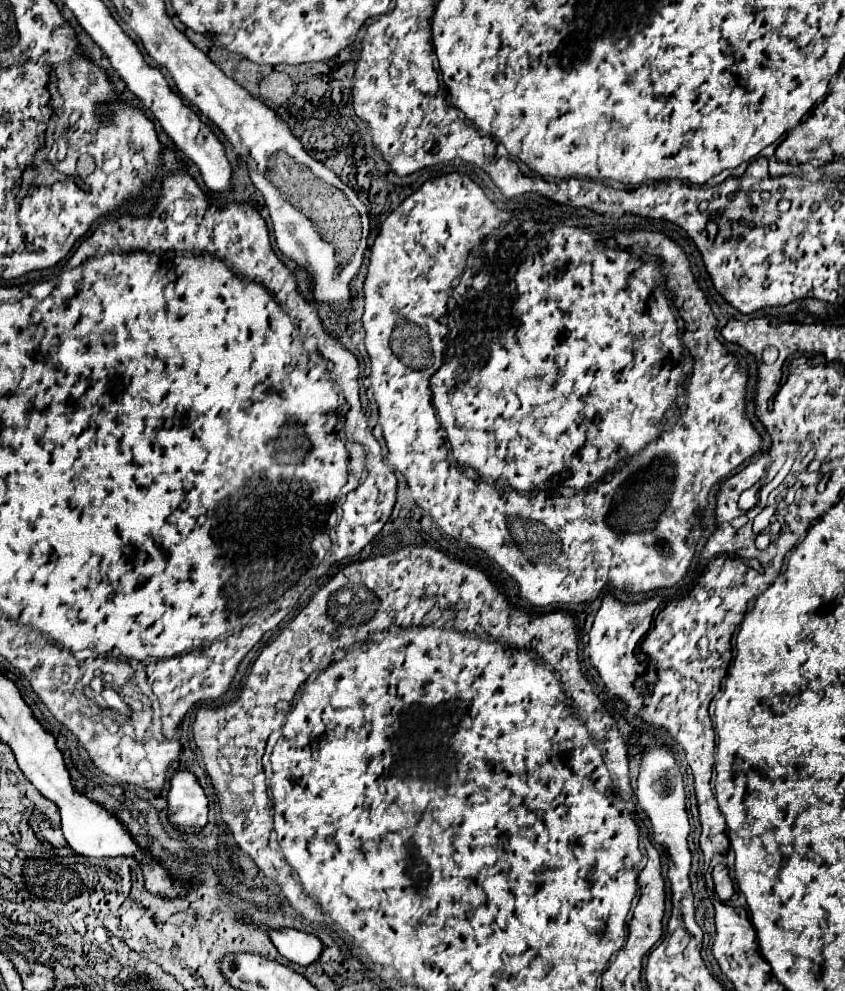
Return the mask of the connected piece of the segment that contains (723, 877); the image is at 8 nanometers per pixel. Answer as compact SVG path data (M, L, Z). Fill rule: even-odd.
M716 866L714 872L712 872L712 876L714 876L718 898L730 902L736 896L736 888L734 888L734 882L732 882L732 878L728 874L728 868L726 866Z

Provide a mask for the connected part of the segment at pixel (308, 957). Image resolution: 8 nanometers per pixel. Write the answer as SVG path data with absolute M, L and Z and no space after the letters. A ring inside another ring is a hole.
M268 928L266 934L286 960L304 966L316 962L324 948L318 936L296 928Z

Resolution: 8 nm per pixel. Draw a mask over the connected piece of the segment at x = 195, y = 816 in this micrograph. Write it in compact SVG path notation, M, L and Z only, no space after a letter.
M176 770L172 774L166 802L168 802L170 818L176 818L178 812L190 812L190 818L186 820L186 824L180 826L182 830L200 832L206 826L208 800L196 776L190 770Z

